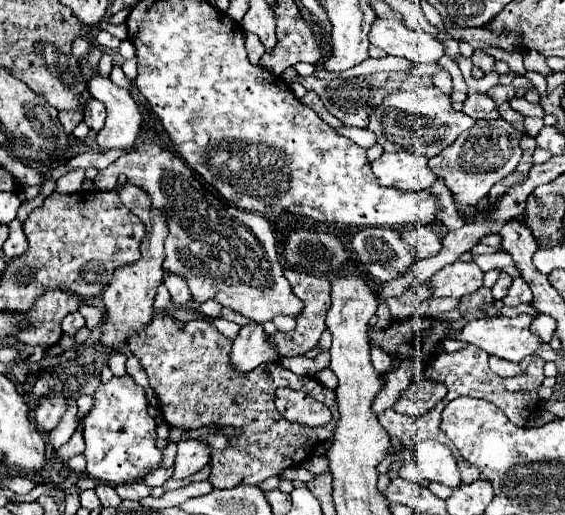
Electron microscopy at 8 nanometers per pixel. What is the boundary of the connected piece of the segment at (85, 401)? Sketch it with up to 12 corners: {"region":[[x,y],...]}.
{"region":[[79,396],[79,412],[75,422],[83,422],[83,418],[93,408],[93,396]]}

